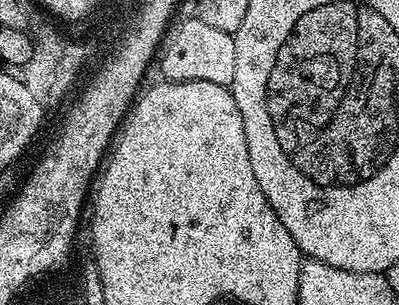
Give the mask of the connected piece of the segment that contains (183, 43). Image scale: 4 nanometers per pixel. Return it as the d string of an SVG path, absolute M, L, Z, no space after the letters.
M195 18L178 24L162 41L158 53L158 68L160 64L161 72L159 75L174 82L218 82L230 86L234 82L234 70L238 59L235 35L226 30L218 30L215 26L209 26Z

